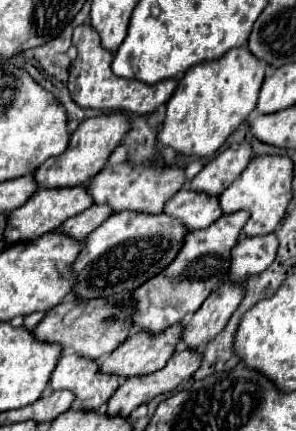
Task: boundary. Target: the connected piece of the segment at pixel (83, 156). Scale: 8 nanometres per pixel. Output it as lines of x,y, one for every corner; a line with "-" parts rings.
122,112
116,114
104,114
104,116
96,116
96,118
88,118
86,122
82,122
70,136
70,144
68,148
56,156
46,160
44,164
40,164
34,172
34,180
38,186
42,188
66,188
66,186
78,186
78,184
88,184
106,164
108,156
112,154
112,150
120,144
122,136
130,130
130,122
128,116

